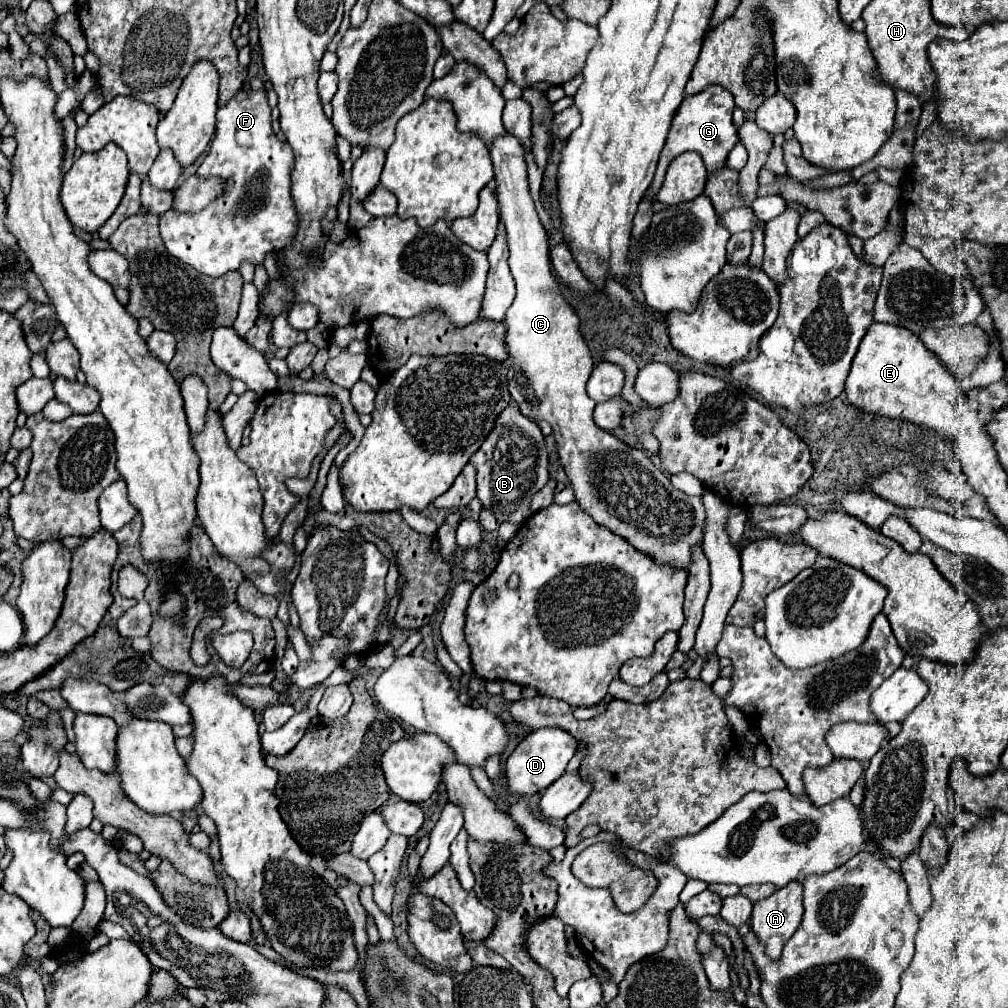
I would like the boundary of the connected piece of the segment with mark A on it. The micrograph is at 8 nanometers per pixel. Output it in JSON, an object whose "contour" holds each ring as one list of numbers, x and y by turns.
{"contour":[[790,882,772,896,756,900,752,910,752,930,766,944,770,958,780,958,786,940,796,932,802,920,802,884]]}

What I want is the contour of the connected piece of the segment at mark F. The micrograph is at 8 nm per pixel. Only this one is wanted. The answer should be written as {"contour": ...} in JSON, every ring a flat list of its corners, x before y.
{"contour":[[240,90,226,106,218,108,216,134,210,144,208,154,198,166,198,176,234,176,234,186,230,194,220,196,208,208,198,214,186,216,168,210,160,216,160,234,168,248,168,252,182,260,184,264,196,268,198,272,218,278,230,270,238,270,242,260,250,260,252,264,262,264,266,252,282,250,290,244,296,226,296,212,290,196,290,170,292,170,294,154,288,142,280,142,270,126,270,106,264,90]]}

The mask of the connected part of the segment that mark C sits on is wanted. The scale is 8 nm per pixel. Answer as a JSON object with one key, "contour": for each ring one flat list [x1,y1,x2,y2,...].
{"contour":[[504,132,490,144,490,156,494,162,494,180,496,180,496,198,500,204,500,220,506,228,506,240,510,250,510,270,516,282,516,298,506,312,504,326,506,326,506,352,508,360,508,386,510,396,518,404,520,412,534,420,546,420,552,426,556,448,560,462,566,470,566,476,574,488,576,502,586,510,598,524,606,526,610,532,626,538,638,550,650,554,658,562,666,562,674,568,688,568,690,564,690,548,702,540,702,524,704,524,704,506,700,496,688,496,676,490,670,484,670,476,656,466,648,454,640,448,630,448,622,440,618,440,612,432,602,430,594,424,592,414,596,402,586,394,586,382,592,374,594,362,590,350,580,334,580,320,576,310,566,302,556,274,550,266,550,244,548,234,540,222,536,212,536,204,532,200,530,182,528,182,528,166,526,166,528,150,514,138,514,134]]}

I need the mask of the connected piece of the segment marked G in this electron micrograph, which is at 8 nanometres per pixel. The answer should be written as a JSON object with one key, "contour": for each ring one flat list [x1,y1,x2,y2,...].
{"contour":[[708,86,706,90,702,90,702,94,684,98,684,102,680,104,680,108,672,120,672,128,670,128,666,146,658,160,656,176,650,184,650,188,646,190,646,198,656,198,656,192,660,190,660,186,664,182,668,164,682,152,688,152,688,150,698,152,708,170,718,170,718,166,726,164,728,152,734,148,734,144,738,144,738,132,732,122,732,110,734,110,734,96,728,90,722,90,722,86]]}

